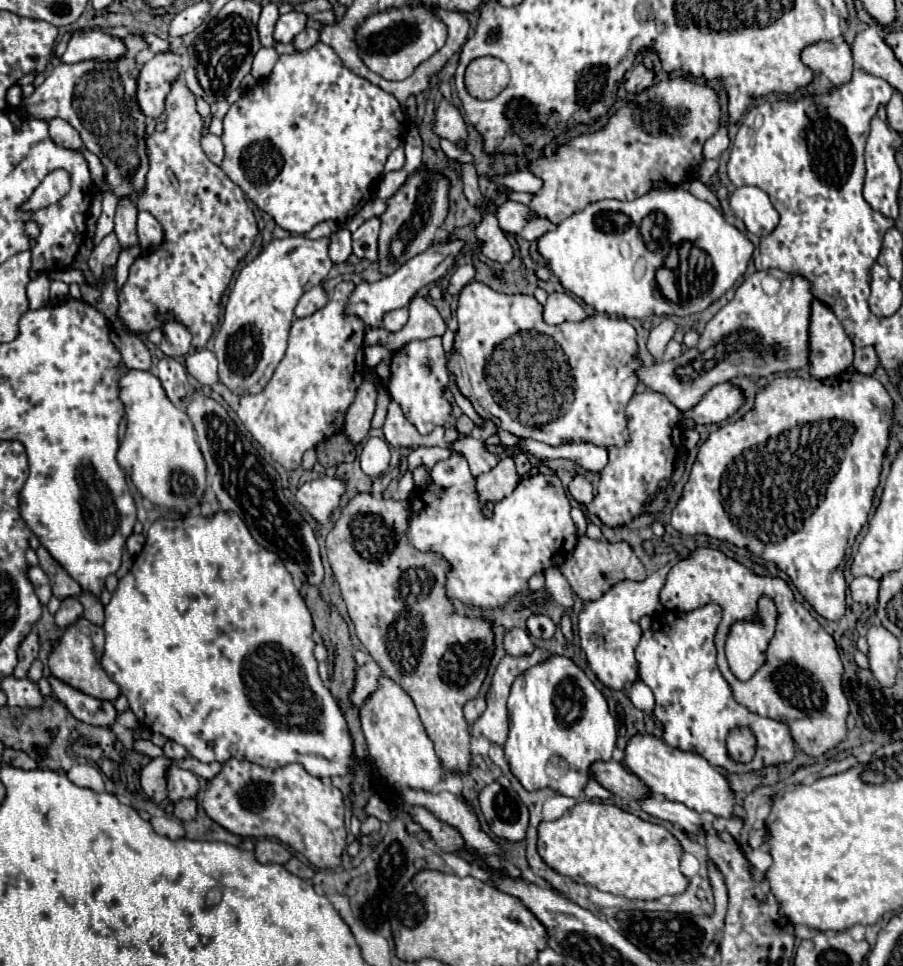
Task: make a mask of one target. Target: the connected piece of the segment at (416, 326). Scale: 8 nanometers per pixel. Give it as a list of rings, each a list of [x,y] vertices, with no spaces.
[[[416,295],[410,305],[410,319],[408,323],[398,331],[398,333],[390,333],[386,329],[372,329],[366,333],[364,343],[372,345],[372,343],[384,343],[386,347],[390,347],[392,351],[400,351],[400,347],[404,347],[410,341],[424,341],[430,337],[442,337],[446,331],[446,323],[440,317],[438,309],[422,295]]]

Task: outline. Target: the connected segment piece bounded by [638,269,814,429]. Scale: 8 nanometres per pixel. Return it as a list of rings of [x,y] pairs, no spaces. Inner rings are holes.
[[[780,269],[756,271],[738,289],[734,299],[722,307],[708,323],[696,345],[698,353],[686,349],[678,359],[656,361],[654,365],[638,367],[638,381],[650,391],[662,393],[680,411],[680,423],[694,429],[696,423],[688,419],[688,411],[700,399],[724,381],[738,377],[768,377],[772,373],[786,373],[810,367],[808,347],[808,319],[812,313],[812,285],[804,275],[786,273]]]

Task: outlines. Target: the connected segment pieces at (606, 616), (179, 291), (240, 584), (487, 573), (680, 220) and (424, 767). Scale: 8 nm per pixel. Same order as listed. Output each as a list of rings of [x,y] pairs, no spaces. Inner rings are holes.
[[[662,567],[646,577],[646,581],[620,581],[598,601],[584,603],[580,613],[580,647],[586,651],[588,665],[596,677],[610,689],[626,689],[638,677],[634,649],[640,641],[642,629],[638,625],[642,615],[650,615],[662,609],[658,593],[666,581]]]
[[[182,79],[174,81],[170,95],[166,97],[166,131],[154,133],[148,137],[148,157],[150,171],[146,175],[146,189],[138,201],[138,211],[152,213],[164,229],[164,243],[148,255],[142,255],[130,267],[130,277],[122,287],[118,299],[118,315],[124,325],[134,333],[146,333],[160,327],[160,321],[154,317],[156,311],[172,311],[174,317],[192,333],[192,347],[204,349],[214,327],[218,325],[220,299],[230,285],[232,273],[238,261],[250,251],[256,241],[258,225],[252,211],[246,205],[244,191],[224,175],[224,171],[214,165],[202,151],[200,139],[204,133],[204,119],[196,111],[194,95],[188,91]]]
[[[218,511],[214,517],[186,515],[180,519],[158,519],[148,531],[142,553],[136,555],[134,559],[134,569],[120,579],[118,589],[112,593],[112,601],[106,605],[104,611],[106,611],[106,621],[104,621],[106,645],[104,645],[102,667],[110,675],[110,679],[120,685],[120,691],[126,695],[132,713],[136,715],[136,707],[140,709],[138,713],[142,715],[142,723],[150,731],[162,733],[166,739],[180,743],[182,747],[188,749],[192,757],[196,757],[202,763],[214,763],[214,761],[226,763],[228,759],[246,759],[262,767],[284,767],[288,763],[294,763],[294,751],[296,751],[302,755],[320,755],[326,759],[340,757],[344,767],[352,767],[352,737],[348,733],[346,719],[336,699],[318,677],[318,663],[312,655],[314,627],[312,627],[312,617],[304,605],[304,599],[300,597],[290,573],[284,569],[280,557],[260,547],[238,515]]]
[[[454,453],[450,459],[440,461],[432,467],[432,483],[418,489],[410,499],[410,543],[420,551],[432,551],[446,557],[452,565],[448,573],[446,593],[450,599],[460,599],[462,603],[476,605],[480,609],[492,609],[518,593],[528,591],[528,579],[548,567],[560,565],[572,553],[578,535],[570,517],[570,501],[564,487],[556,475],[534,475],[520,479],[518,487],[510,497],[494,505],[492,517],[482,515],[478,495],[474,491],[474,477],[468,469],[464,455]]]
[[[676,187],[676,189],[654,189],[654,191],[642,195],[640,199],[634,199],[634,201],[604,199],[604,201],[598,201],[598,203],[590,203],[586,209],[582,209],[582,211],[570,215],[568,219],[564,219],[554,231],[544,233],[544,235],[538,239],[538,253],[546,259],[548,267],[550,267],[550,269],[554,271],[554,275],[560,279],[562,287],[564,287],[566,291],[570,291],[572,295],[580,297],[586,305],[594,307],[596,311],[608,313],[608,315],[622,315],[622,317],[626,317],[626,319],[630,319],[630,317],[644,319],[644,317],[648,317],[648,315],[652,315],[652,313],[654,313],[654,315],[680,315],[680,317],[684,317],[684,315],[692,315],[692,313],[704,311],[710,303],[714,303],[714,301],[720,299],[730,287],[734,287],[734,283],[746,273],[746,265],[748,265],[748,261],[752,259],[754,245],[752,245],[752,241],[750,241],[744,233],[740,233],[736,227],[732,227],[732,225],[722,217],[722,213],[716,211],[710,203],[700,201],[700,199],[696,199],[694,195],[690,195],[686,189]],[[668,263],[670,263],[670,269],[674,271],[674,283],[676,283],[676,289],[678,289],[678,295],[680,295],[680,303],[672,303],[672,301],[664,299],[664,295],[660,293],[658,283],[656,283],[656,271],[658,271],[660,267],[666,267]]]
[[[388,677],[380,679],[380,689],[368,697],[360,709],[362,731],[370,751],[370,765],[374,775],[390,787],[412,787],[430,791],[444,779],[444,769],[434,753],[432,741],[428,739],[418,711],[408,697],[408,693],[390,681]]]

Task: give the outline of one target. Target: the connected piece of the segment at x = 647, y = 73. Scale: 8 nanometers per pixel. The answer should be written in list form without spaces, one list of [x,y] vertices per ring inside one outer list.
[[[638,63],[632,67],[632,71],[628,73],[628,79],[626,79],[626,89],[628,93],[636,95],[644,89],[648,89],[654,81],[654,69],[646,69],[644,63]]]

